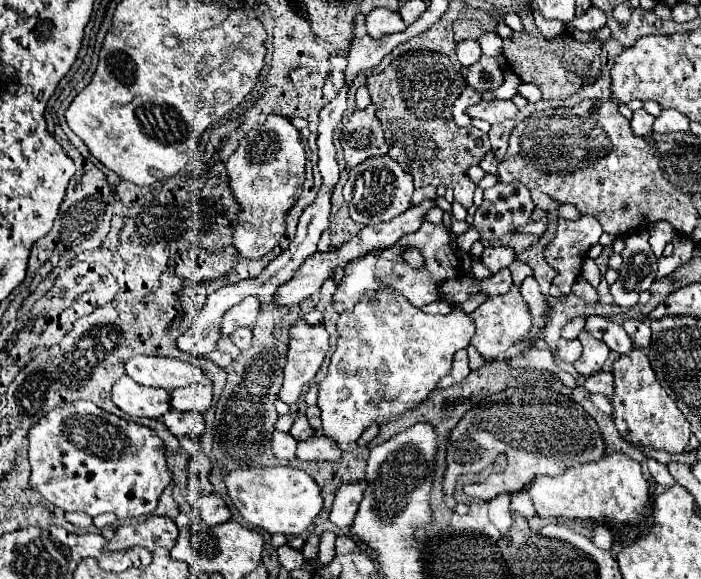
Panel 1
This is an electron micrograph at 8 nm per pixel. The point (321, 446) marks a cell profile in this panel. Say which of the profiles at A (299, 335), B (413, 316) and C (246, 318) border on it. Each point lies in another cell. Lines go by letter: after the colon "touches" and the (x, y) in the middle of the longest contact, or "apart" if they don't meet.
A: apart
B: touches (335, 443)
C: apart

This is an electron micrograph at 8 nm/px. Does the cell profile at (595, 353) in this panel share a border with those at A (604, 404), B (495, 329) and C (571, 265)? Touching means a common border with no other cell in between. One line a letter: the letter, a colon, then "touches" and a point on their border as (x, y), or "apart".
A: apart
B: apart
C: apart

